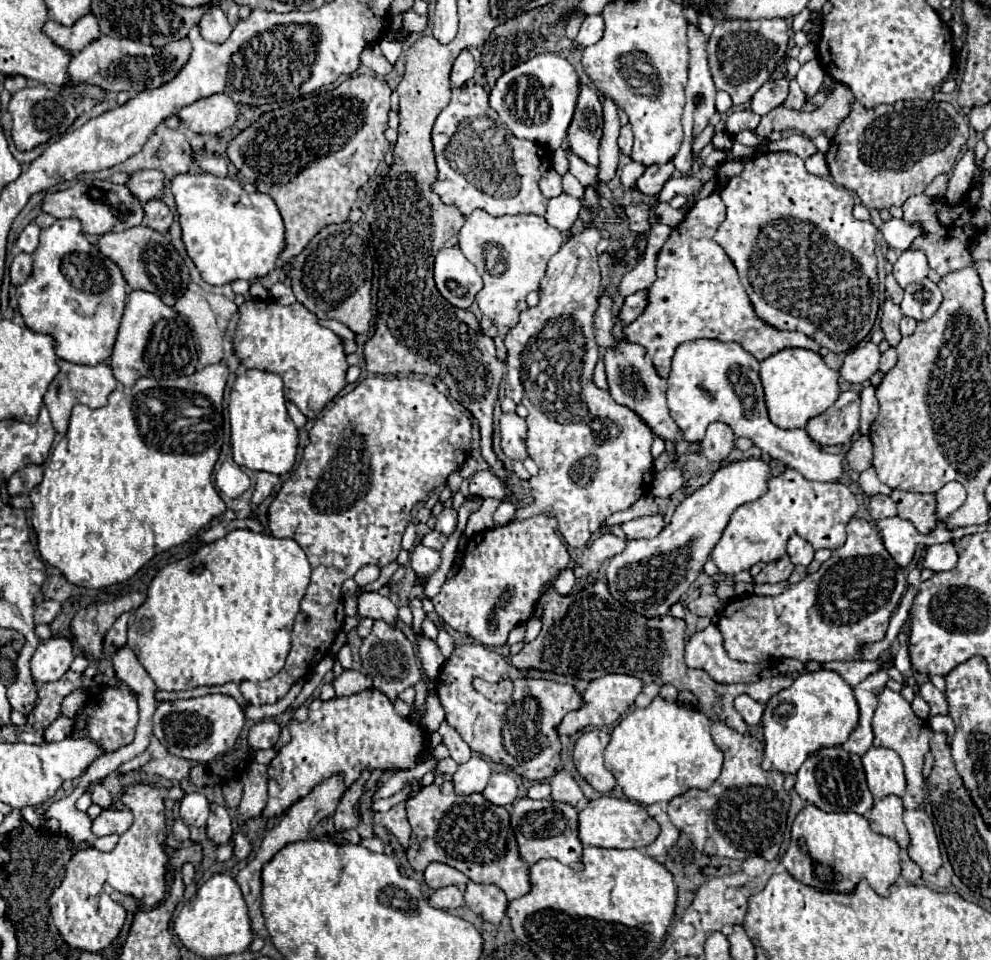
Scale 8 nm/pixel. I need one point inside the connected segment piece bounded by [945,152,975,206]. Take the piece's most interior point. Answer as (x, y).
(961, 178)

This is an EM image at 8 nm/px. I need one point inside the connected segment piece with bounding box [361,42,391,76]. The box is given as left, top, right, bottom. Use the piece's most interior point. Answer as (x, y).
(372, 58)

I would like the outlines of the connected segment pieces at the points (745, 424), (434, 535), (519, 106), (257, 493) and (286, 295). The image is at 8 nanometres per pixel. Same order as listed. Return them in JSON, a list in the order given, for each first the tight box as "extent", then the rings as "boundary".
[{"extent":[667,340,843,482],"boundary":[[[693,340],[681,344],[673,356],[673,370],[667,384],[671,418],[677,422],[687,442],[703,440],[711,422],[725,422],[735,436],[751,438],[757,448],[797,470],[807,480],[835,482],[841,478],[843,454],[827,454],[805,430],[781,430],[769,420],[759,380],[759,362],[739,344],[719,340]]]},{"extent":[423,530,445,550],"boundary":[[[431,530],[431,532],[423,538],[423,544],[429,546],[429,548],[435,548],[435,550],[441,550],[441,546],[445,544],[445,536],[441,536],[437,530]]]},{"extent":[489,54,579,150],"boundary":[[[539,54],[521,66],[505,72],[491,90],[489,104],[517,138],[537,142],[547,150],[557,150],[567,136],[579,94],[575,68],[557,54]]]},{"extent":[251,472,279,506],"boundary":[[[259,472],[257,478],[255,478],[255,490],[253,490],[253,498],[251,502],[257,506],[261,504],[271,492],[273,492],[273,486],[279,482],[279,476],[275,474],[269,474],[269,472]]]},{"extent":[269,282,295,304],"boundary":[[[283,282],[273,284],[273,288],[269,290],[269,298],[273,298],[279,304],[293,304],[295,302],[295,296],[293,296],[291,288],[287,284],[283,284]]]}]

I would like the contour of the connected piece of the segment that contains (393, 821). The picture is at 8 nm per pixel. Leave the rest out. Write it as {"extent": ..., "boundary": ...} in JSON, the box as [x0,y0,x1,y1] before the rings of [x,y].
{"extent":[373,802,411,850],"boundary":[[[405,802],[393,806],[389,812],[373,812],[373,820],[375,824],[383,826],[389,834],[393,834],[399,844],[403,846],[403,850],[409,850],[411,846],[411,826],[407,820],[407,810],[405,810]]]}

